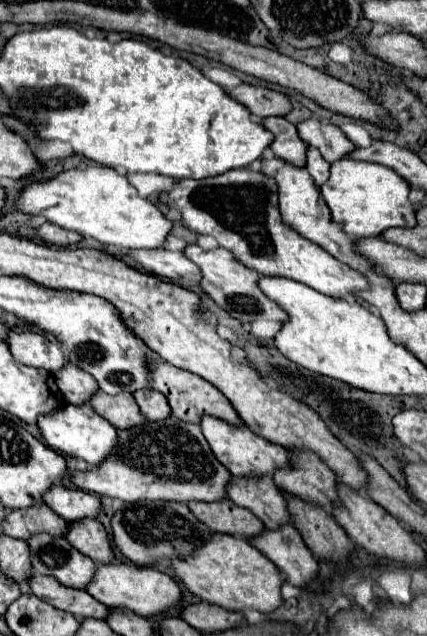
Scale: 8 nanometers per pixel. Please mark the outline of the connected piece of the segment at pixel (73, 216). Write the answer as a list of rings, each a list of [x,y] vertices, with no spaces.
[[[92,165],[88,171],[70,169],[52,179],[28,183],[16,197],[16,209],[28,215],[42,215],[46,221],[62,229],[78,231],[100,243],[112,243],[122,249],[162,247],[170,233],[170,221],[154,203],[136,193],[126,175],[100,165]]]

